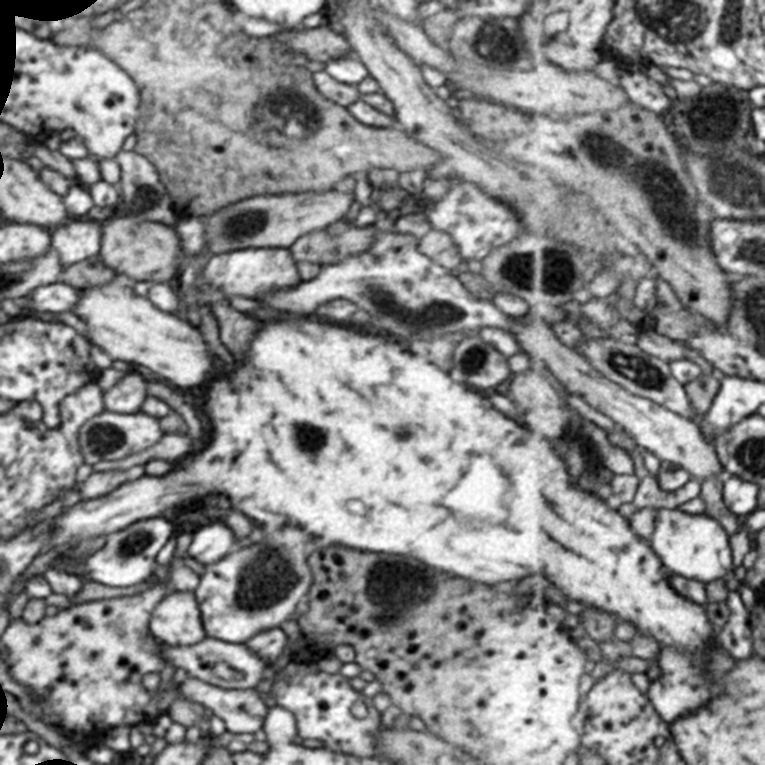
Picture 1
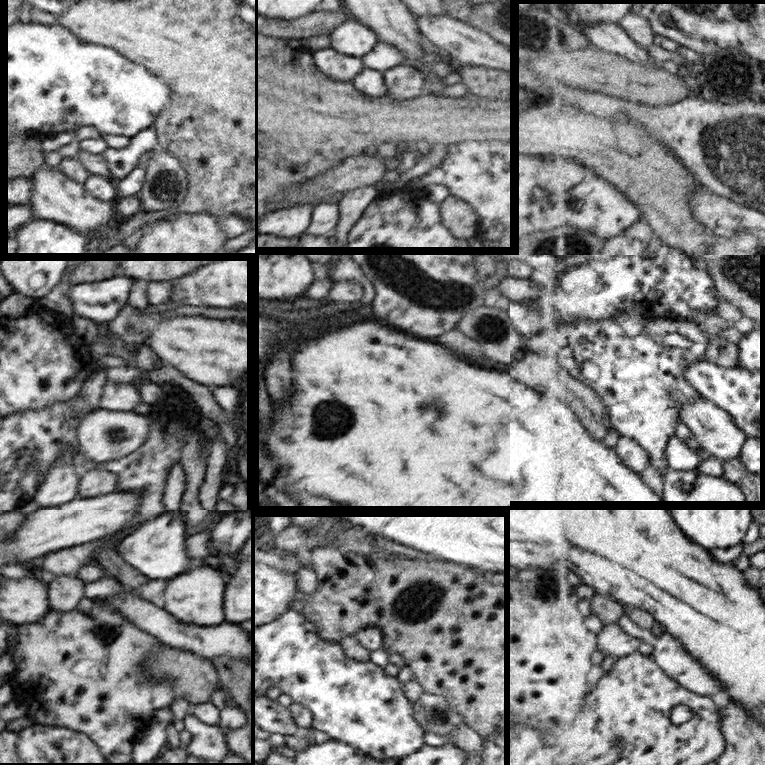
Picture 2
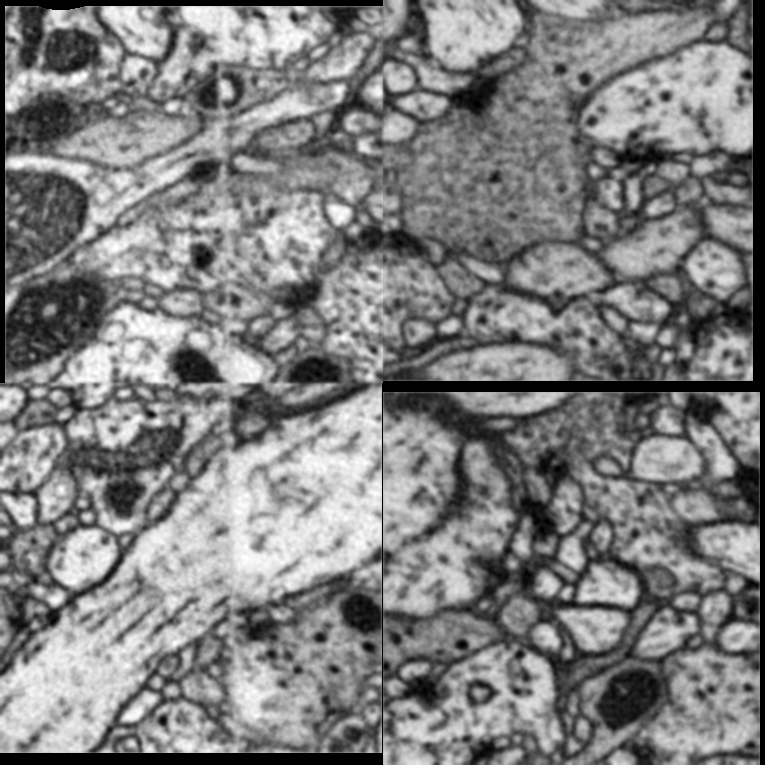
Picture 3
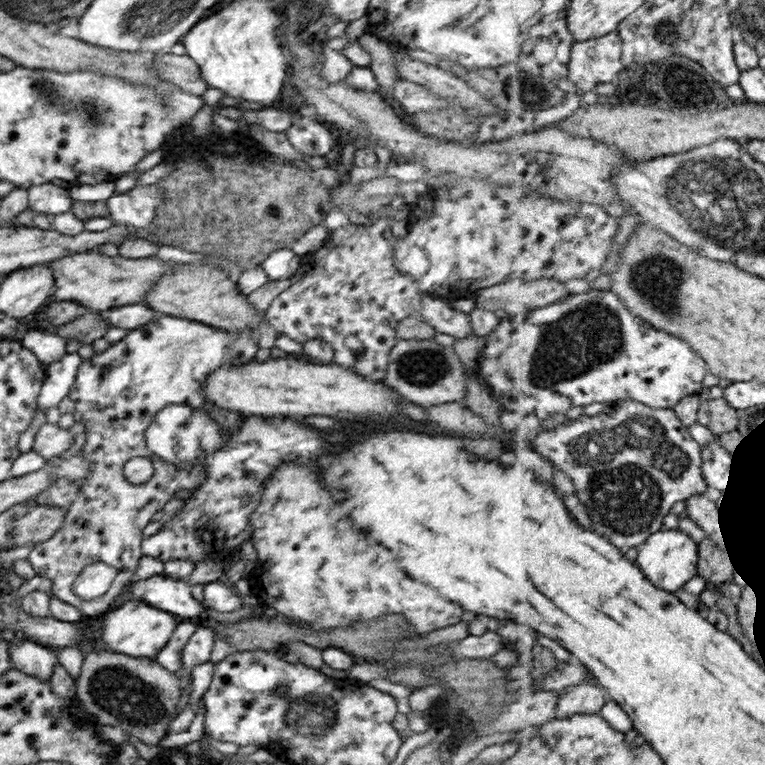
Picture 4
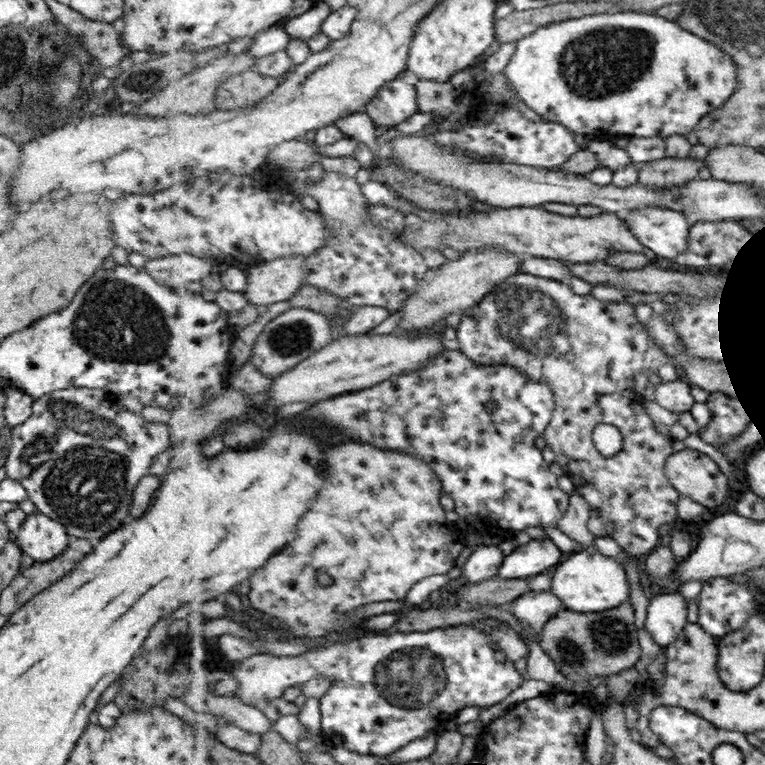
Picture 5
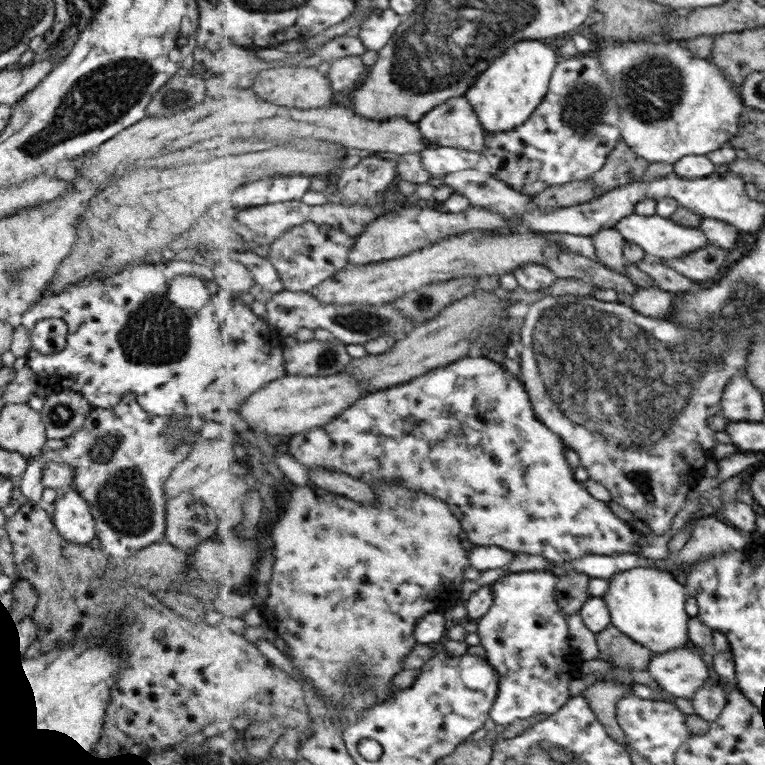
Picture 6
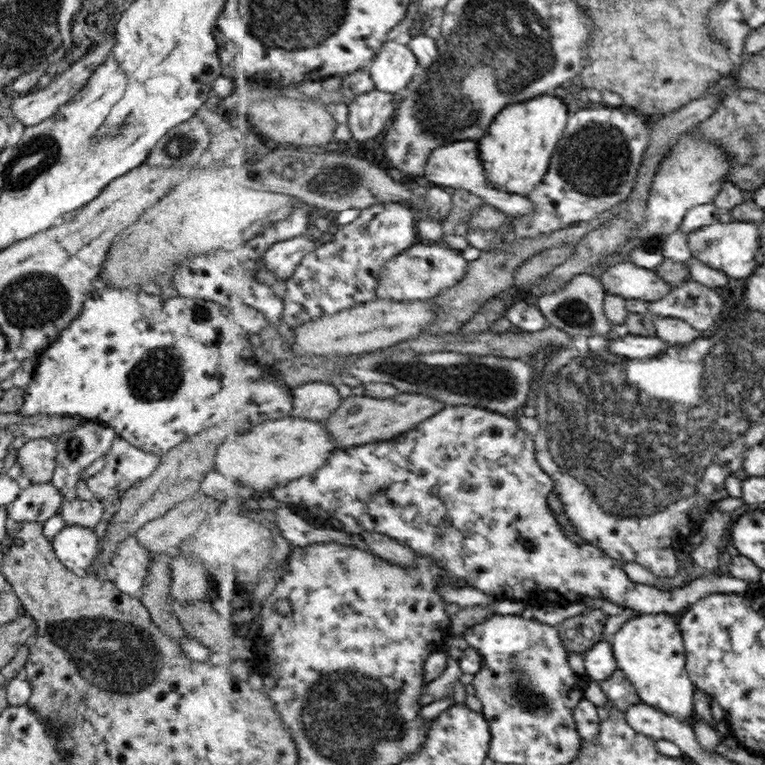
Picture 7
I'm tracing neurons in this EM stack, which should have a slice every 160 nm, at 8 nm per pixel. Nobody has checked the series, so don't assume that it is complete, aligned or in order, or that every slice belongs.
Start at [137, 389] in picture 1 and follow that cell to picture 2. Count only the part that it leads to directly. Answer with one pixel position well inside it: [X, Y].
[114, 397]

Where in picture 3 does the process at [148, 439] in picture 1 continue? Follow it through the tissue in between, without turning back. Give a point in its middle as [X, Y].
[661, 459]

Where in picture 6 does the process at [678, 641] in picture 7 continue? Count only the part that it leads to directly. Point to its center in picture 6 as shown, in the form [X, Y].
[649, 605]

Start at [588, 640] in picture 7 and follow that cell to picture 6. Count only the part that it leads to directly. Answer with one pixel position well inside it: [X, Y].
[573, 589]

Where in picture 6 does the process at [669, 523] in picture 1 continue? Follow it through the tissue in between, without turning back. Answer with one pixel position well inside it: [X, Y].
[72, 520]

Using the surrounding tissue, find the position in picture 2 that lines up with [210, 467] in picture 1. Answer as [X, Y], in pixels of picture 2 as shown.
[223, 460]

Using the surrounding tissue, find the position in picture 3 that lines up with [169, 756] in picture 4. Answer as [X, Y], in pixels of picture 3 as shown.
[588, 751]

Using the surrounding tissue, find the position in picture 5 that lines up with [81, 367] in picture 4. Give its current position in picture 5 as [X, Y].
[622, 318]

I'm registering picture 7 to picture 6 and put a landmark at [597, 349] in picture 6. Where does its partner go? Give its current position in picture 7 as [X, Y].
[603, 398]

